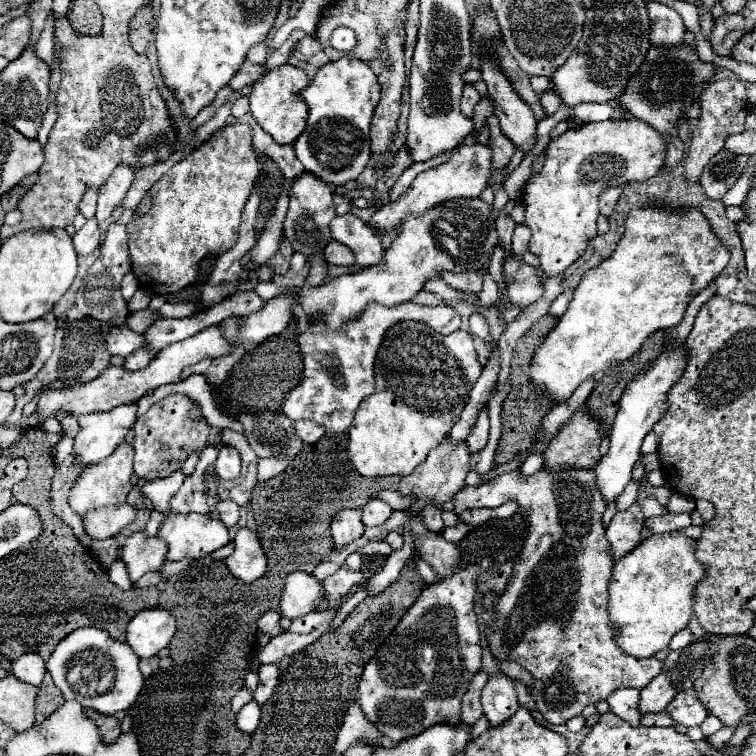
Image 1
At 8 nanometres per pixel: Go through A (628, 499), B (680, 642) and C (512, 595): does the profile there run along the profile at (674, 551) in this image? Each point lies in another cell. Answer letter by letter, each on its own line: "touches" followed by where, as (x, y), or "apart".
A: apart
B: touches (675, 634)
C: touches (615, 626)

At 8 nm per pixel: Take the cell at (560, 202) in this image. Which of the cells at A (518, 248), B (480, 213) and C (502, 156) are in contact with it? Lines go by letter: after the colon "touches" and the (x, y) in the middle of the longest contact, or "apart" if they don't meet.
A: touches (530, 233)
B: apart
C: apart

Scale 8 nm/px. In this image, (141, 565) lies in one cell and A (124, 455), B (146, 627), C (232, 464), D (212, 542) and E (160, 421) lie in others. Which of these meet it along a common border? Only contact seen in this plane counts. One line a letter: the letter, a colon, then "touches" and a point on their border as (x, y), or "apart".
A: apart
B: apart
C: apart
D: touches (166, 546)
E: apart

